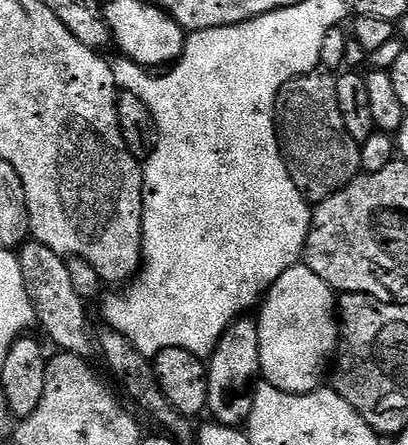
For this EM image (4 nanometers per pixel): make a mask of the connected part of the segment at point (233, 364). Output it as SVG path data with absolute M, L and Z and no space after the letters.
M242 317L227 328L217 342L217 348L207 360L207 411L212 422L225 427L241 427L248 424L253 404L253 391L261 375L259 361L259 329L257 319Z

